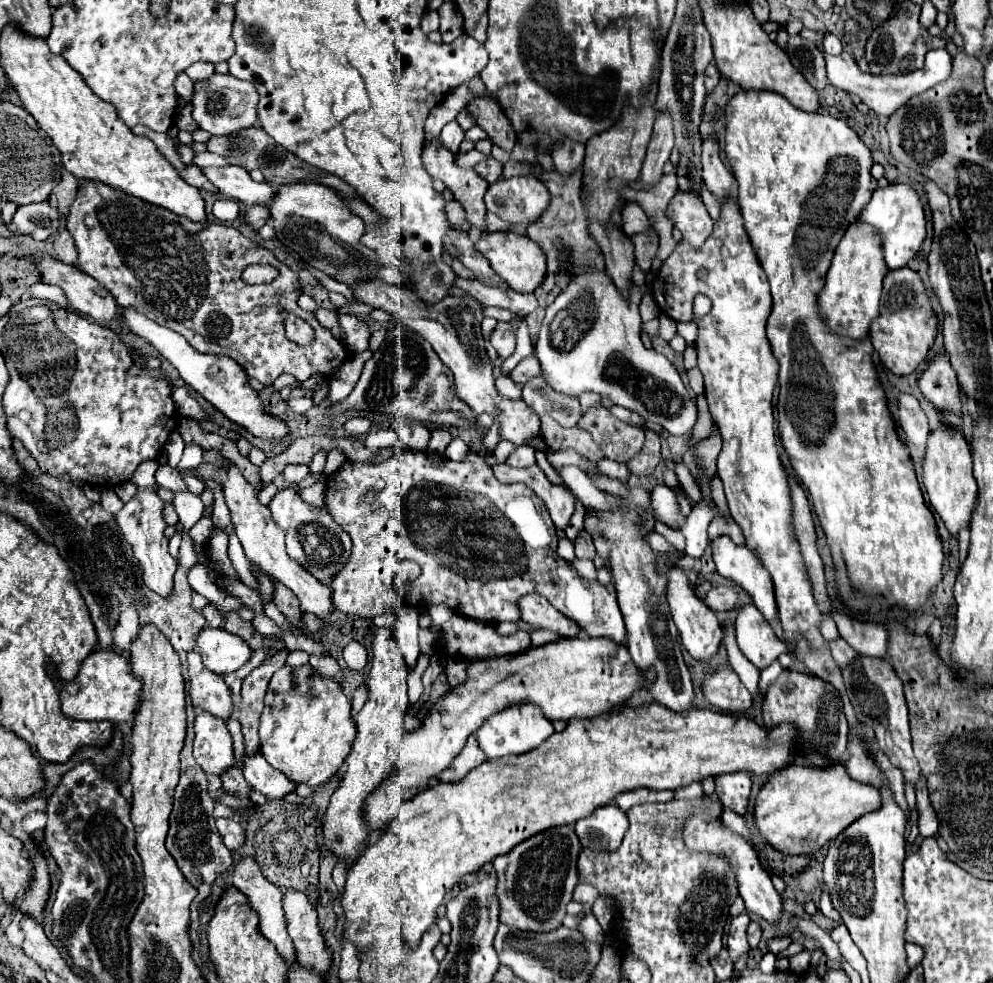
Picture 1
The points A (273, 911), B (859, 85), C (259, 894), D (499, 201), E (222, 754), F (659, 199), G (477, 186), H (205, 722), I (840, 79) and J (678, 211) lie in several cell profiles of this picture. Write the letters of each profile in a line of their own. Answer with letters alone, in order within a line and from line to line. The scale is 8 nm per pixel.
A C
B I
D
E H
F
G
J

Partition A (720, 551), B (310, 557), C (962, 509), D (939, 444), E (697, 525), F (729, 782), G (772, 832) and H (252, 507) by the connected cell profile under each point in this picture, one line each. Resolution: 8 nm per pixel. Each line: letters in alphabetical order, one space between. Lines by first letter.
A
B
C D
E
F
G
H

